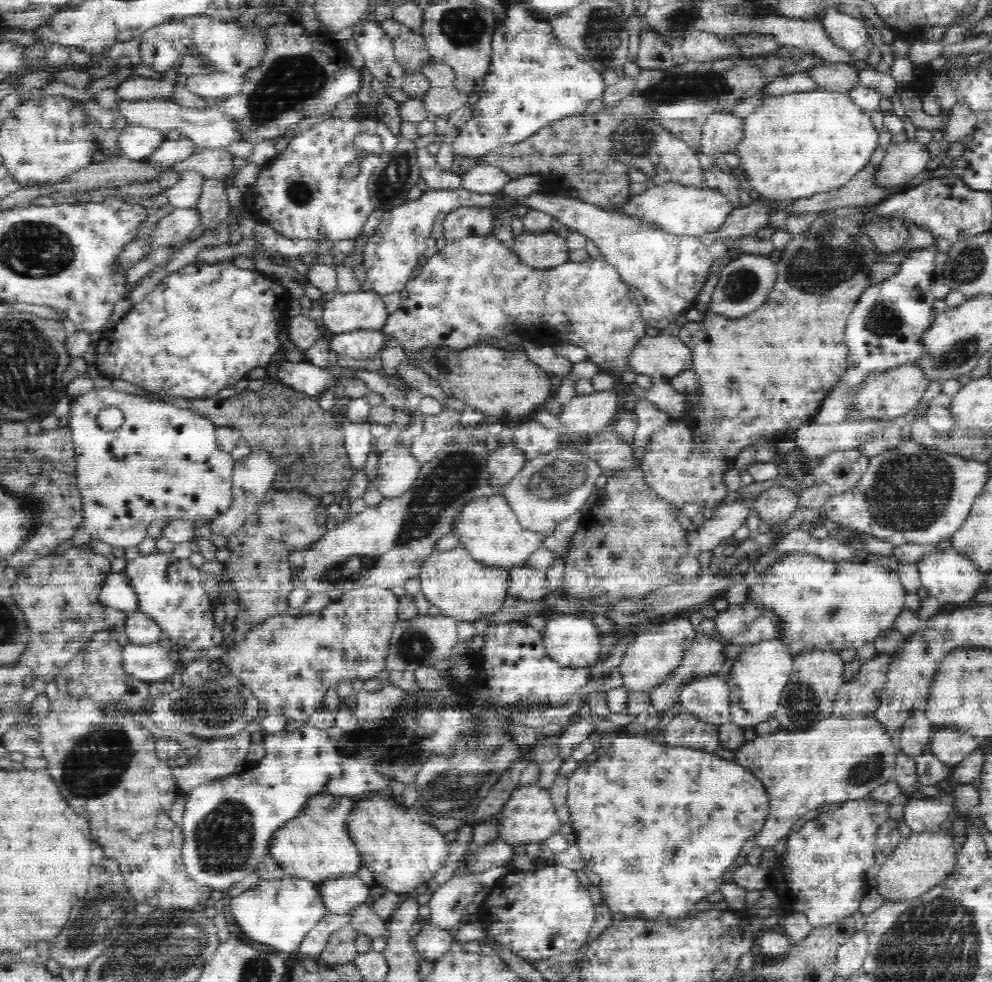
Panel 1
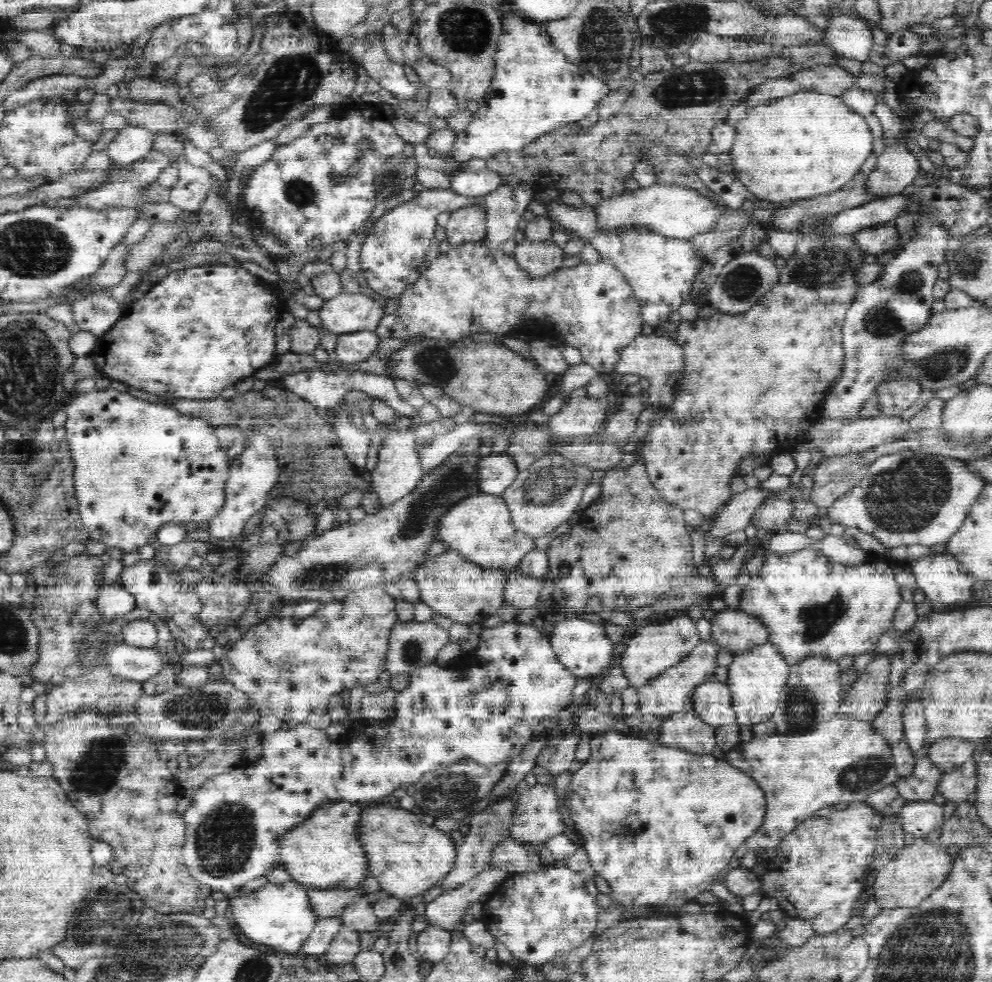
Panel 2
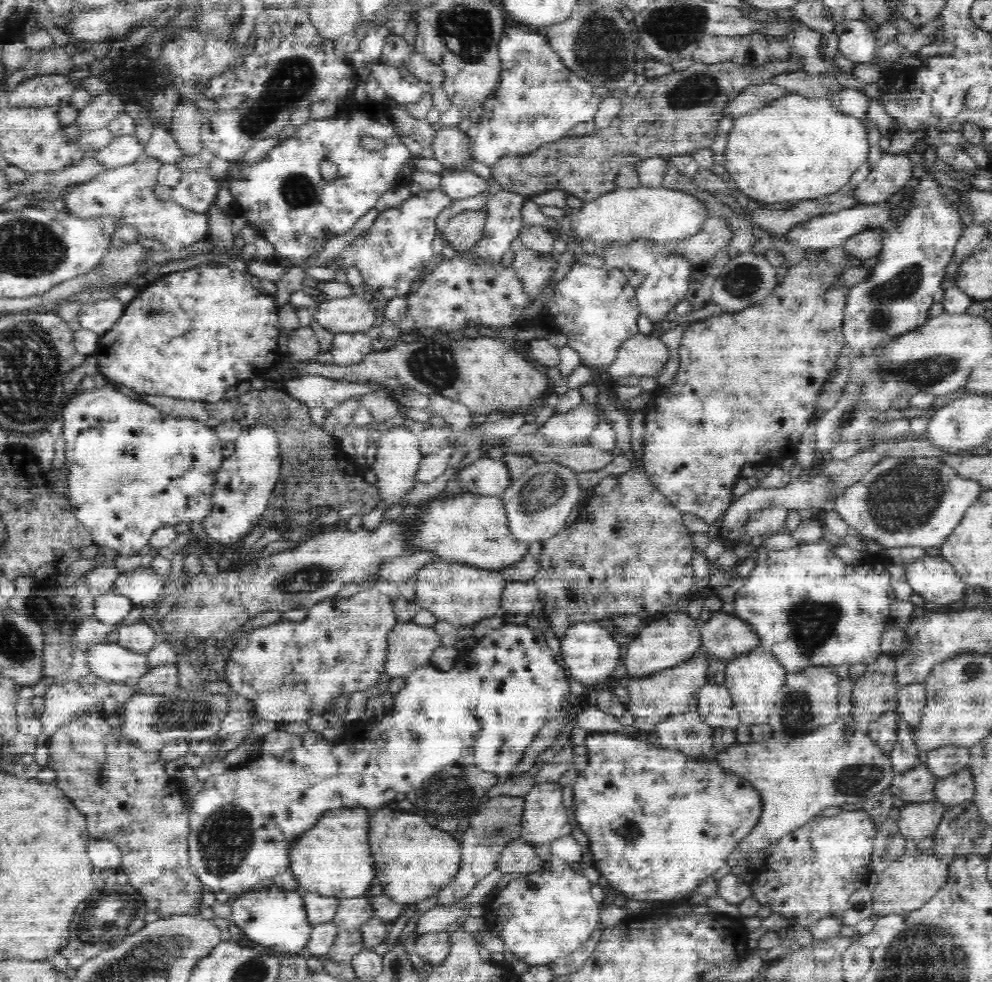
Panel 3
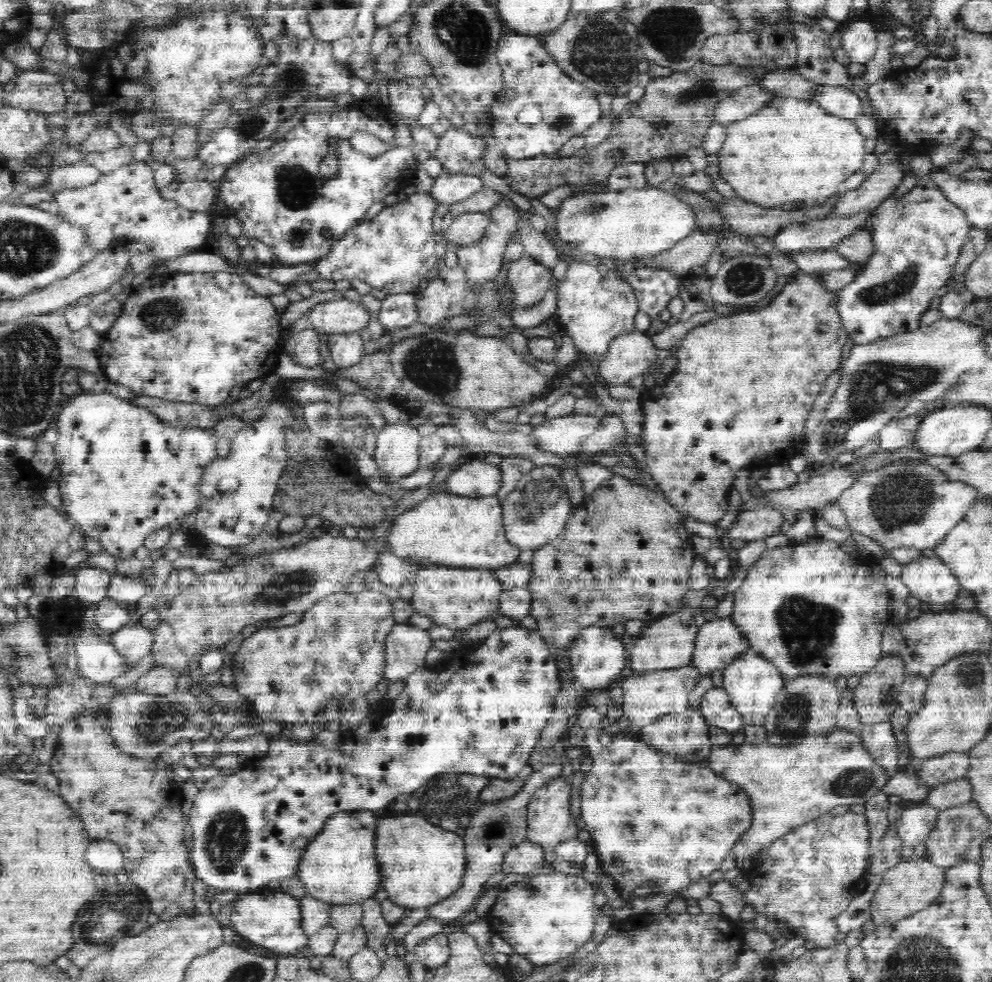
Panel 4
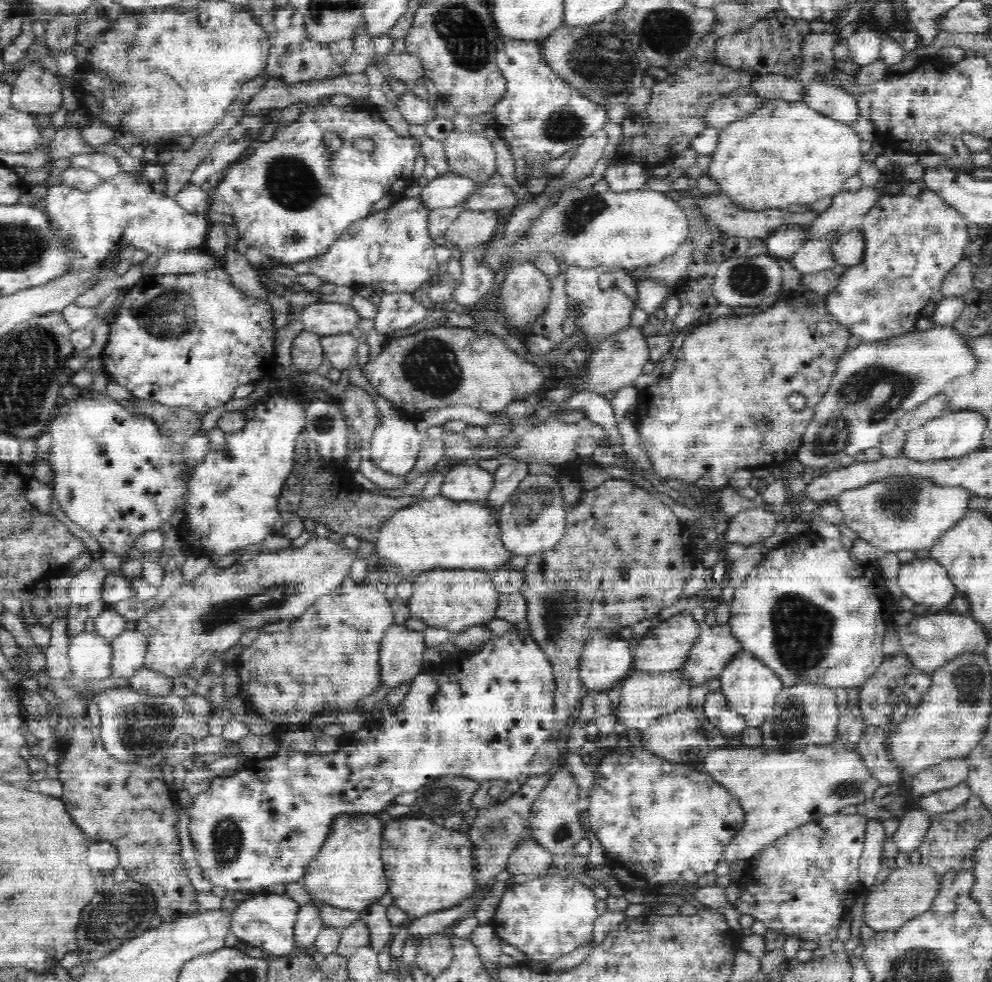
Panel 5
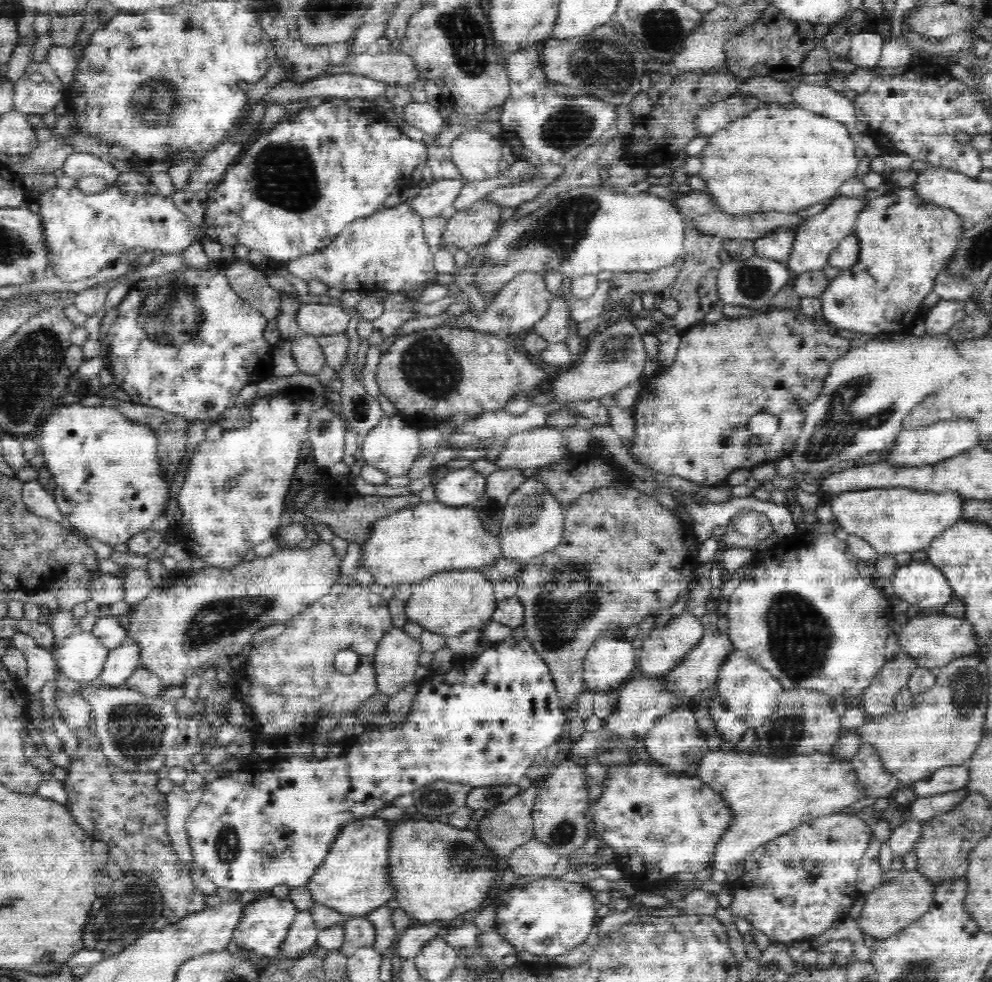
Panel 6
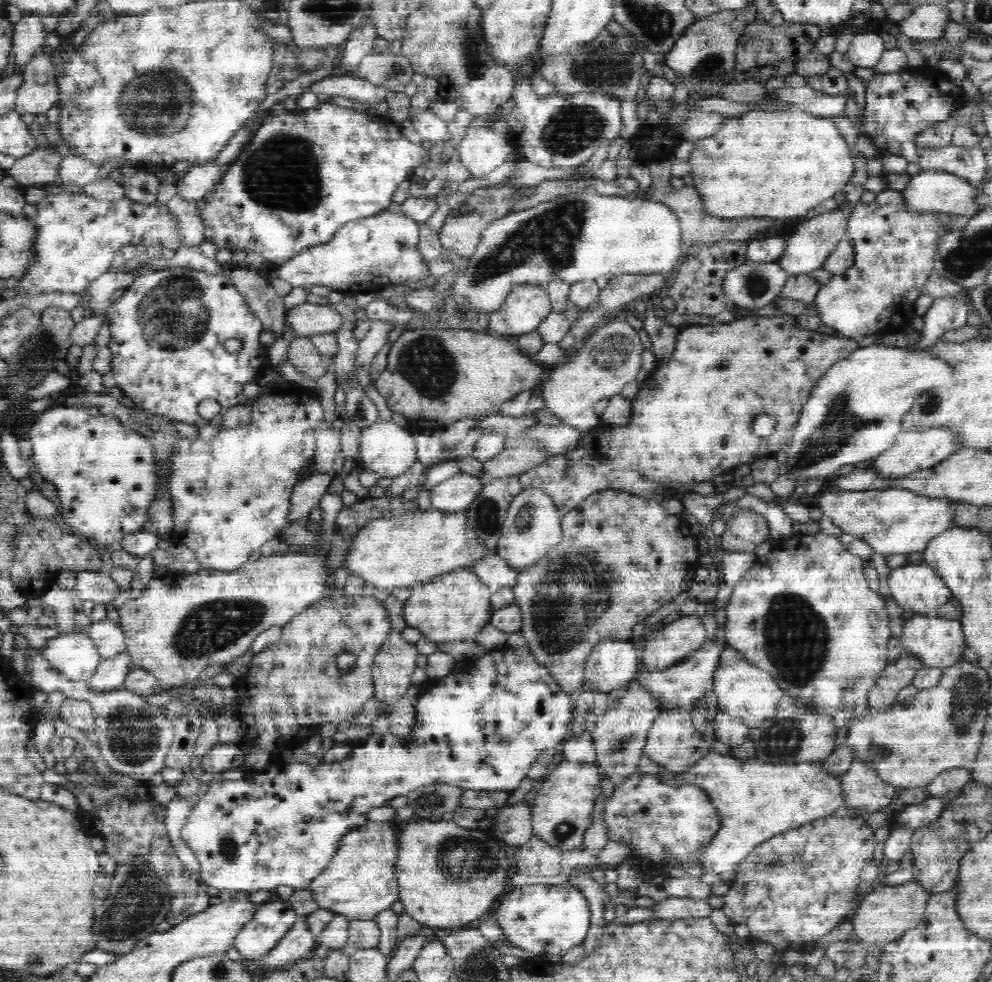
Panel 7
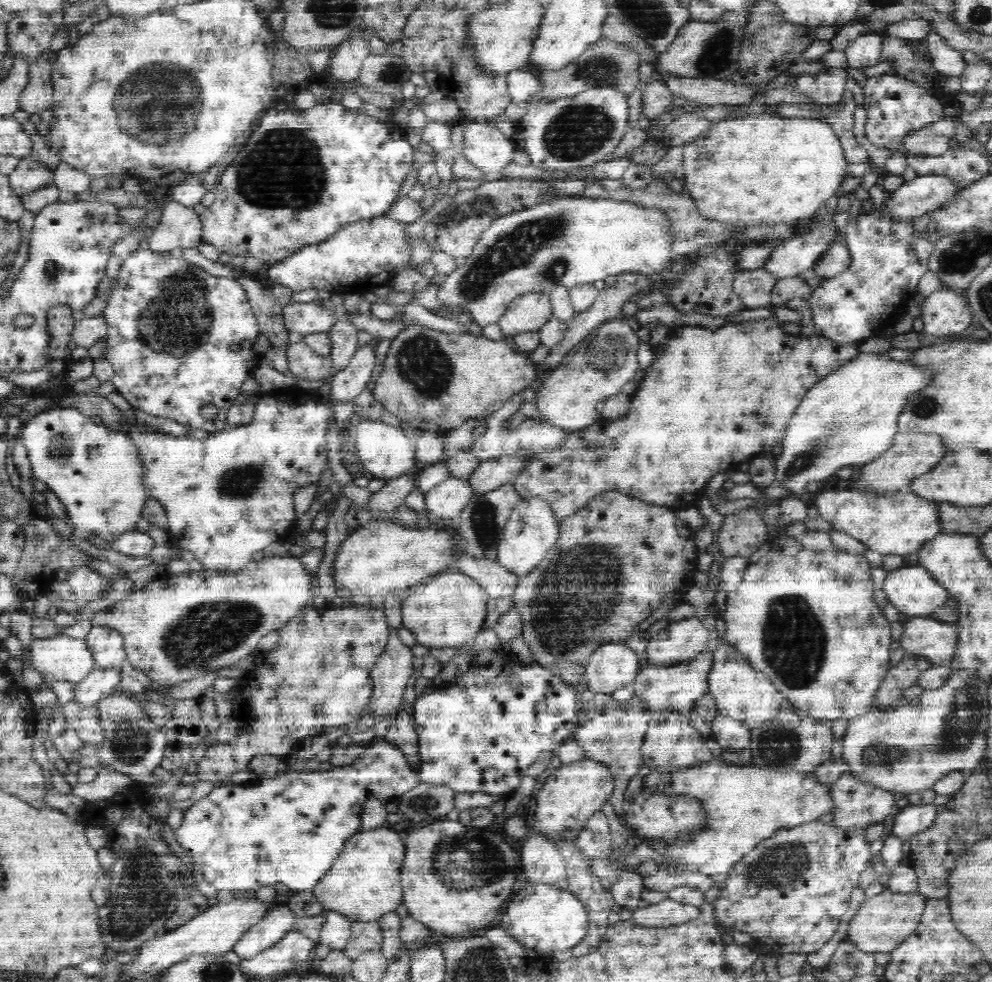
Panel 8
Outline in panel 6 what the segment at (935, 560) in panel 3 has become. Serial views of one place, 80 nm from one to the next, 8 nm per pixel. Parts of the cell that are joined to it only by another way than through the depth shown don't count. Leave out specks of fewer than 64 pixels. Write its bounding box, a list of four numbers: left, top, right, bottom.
[892,560,955,612]

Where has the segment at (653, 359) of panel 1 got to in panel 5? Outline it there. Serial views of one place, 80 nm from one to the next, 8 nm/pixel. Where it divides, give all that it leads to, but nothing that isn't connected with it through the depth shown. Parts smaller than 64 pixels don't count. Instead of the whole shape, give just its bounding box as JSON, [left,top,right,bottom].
[575,327,650,395]

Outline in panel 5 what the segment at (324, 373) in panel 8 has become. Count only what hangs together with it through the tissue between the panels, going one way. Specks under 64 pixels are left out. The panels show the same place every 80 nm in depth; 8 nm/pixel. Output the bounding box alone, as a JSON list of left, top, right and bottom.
[290,330,324,372]

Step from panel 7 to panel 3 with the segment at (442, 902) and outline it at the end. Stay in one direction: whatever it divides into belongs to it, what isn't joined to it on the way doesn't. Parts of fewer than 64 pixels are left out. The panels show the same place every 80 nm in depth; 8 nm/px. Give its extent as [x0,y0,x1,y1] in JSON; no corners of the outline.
[365,806,460,906]

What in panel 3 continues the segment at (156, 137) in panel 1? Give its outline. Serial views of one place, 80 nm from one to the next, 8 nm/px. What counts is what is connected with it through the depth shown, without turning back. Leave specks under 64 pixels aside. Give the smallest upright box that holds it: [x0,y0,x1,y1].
[94,132,146,169]

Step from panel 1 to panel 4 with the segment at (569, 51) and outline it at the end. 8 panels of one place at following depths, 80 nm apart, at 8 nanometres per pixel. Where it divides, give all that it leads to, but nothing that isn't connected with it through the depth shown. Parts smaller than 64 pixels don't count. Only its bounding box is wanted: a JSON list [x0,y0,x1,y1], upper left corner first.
[476,30,601,176]

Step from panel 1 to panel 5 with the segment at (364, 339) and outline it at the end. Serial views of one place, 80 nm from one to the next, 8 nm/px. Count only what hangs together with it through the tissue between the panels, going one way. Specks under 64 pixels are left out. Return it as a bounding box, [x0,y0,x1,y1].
[321,333,361,372]

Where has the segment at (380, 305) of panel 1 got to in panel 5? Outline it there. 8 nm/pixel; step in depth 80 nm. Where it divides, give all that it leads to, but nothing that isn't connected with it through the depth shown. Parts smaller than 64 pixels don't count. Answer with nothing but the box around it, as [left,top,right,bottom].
[300,302,361,337]

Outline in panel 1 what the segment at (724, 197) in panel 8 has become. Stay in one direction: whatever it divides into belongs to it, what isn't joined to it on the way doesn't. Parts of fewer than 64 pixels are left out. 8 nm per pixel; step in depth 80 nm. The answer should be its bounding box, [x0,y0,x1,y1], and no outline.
[736,89,880,201]

